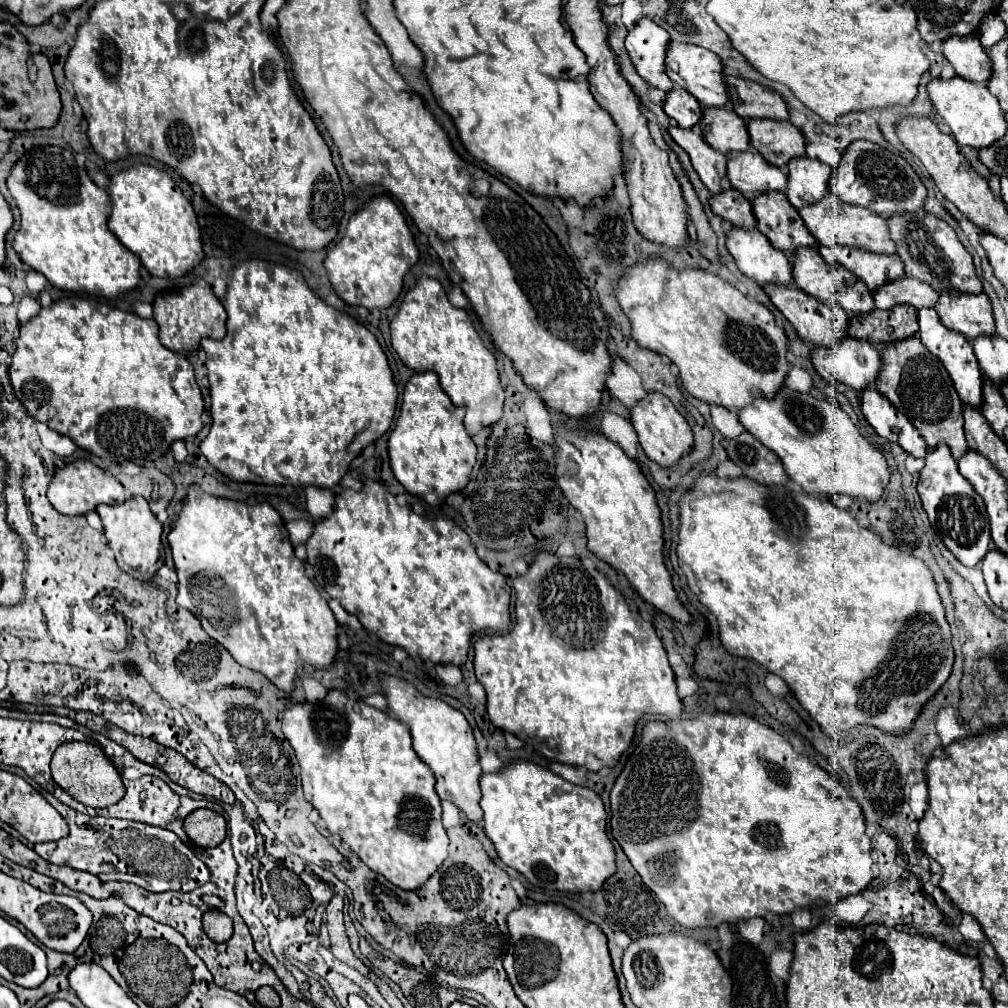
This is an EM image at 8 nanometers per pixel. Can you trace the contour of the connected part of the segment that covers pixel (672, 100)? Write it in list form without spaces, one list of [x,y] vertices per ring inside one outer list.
[[[675,87],[673,91],[669,91],[669,95],[663,103],[663,109],[683,129],[693,129],[703,117],[703,111],[701,111],[701,105],[697,103],[697,99],[691,93],[683,91],[681,87]]]

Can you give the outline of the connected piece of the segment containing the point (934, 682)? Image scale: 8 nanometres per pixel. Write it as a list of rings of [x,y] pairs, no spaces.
[[[703,473],[695,479],[695,487],[679,499],[679,545],[677,557],[679,567],[687,577],[689,589],[697,599],[717,617],[721,645],[737,657],[751,659],[765,667],[767,671],[779,675],[789,689],[795,693],[801,707],[829,733],[843,733],[855,725],[869,723],[889,733],[903,733],[911,727],[913,719],[919,715],[925,701],[945,683],[953,665],[953,645],[951,631],[945,621],[945,611],[935,589],[931,571],[921,563],[921,559],[911,553],[899,551],[879,539],[871,529],[861,527],[857,519],[839,507],[833,505],[829,497],[807,495],[805,491],[791,491],[783,485],[767,487],[759,485],[753,479],[735,477],[723,479],[715,473]]]

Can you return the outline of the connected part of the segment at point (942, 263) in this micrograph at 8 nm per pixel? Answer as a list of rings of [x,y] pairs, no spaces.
[[[917,211],[917,213],[895,213],[887,219],[893,241],[897,243],[897,255],[905,265],[905,273],[935,287],[939,293],[945,289],[955,289],[959,293],[979,295],[983,291],[981,281],[975,275],[973,259],[961,245],[957,233],[941,219]]]

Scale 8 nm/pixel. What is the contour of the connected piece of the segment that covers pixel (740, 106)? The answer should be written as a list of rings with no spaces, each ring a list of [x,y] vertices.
[[[725,77],[725,79],[727,79],[729,97],[733,101],[733,109],[745,121],[749,119],[787,121],[789,119],[787,105],[777,93],[753,81],[735,79],[735,77]]]

